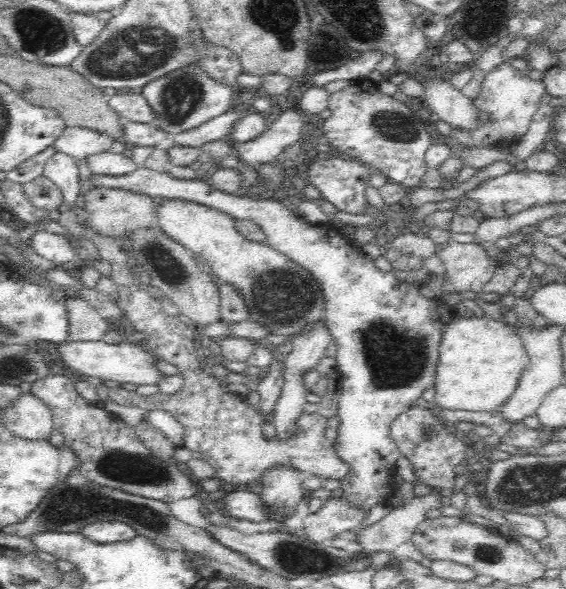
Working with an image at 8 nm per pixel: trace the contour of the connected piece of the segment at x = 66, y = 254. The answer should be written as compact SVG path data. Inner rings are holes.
M36 231L27 244L35 254L52 261L57 267L71 264L76 260L74 248L63 235Z

